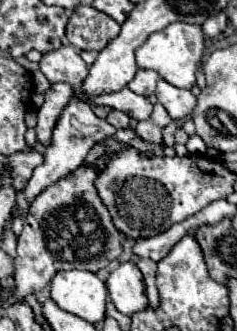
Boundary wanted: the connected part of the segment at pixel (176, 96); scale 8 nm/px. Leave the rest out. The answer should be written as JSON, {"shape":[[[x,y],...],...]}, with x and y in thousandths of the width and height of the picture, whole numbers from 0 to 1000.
{"shape":[[[692,239],[667,245],[658,293],[734,366],[785,360],[810,341],[819,317],[827,317],[827,293],[793,269],[751,269],[751,263],[700,251]]]}

